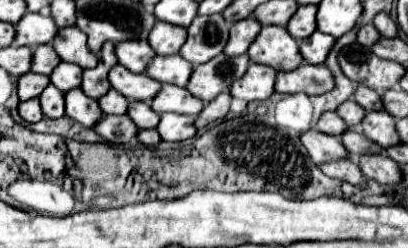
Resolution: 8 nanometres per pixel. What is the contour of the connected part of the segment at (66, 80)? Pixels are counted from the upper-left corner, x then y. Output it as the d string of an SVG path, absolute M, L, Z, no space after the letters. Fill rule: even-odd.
M63 61L51 73L51 83L57 89L61 89L63 93L67 93L69 89L75 89L75 87L81 87L81 81L83 81L83 69L75 63L65 63Z

